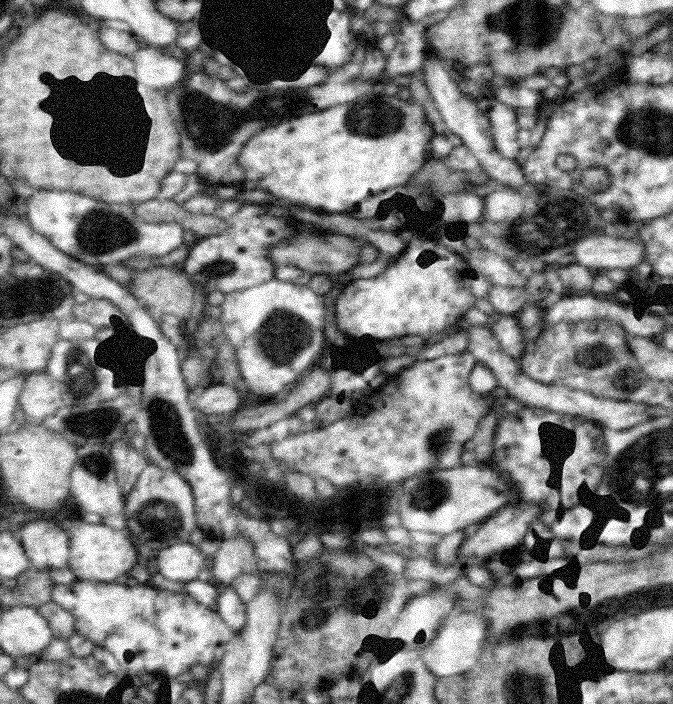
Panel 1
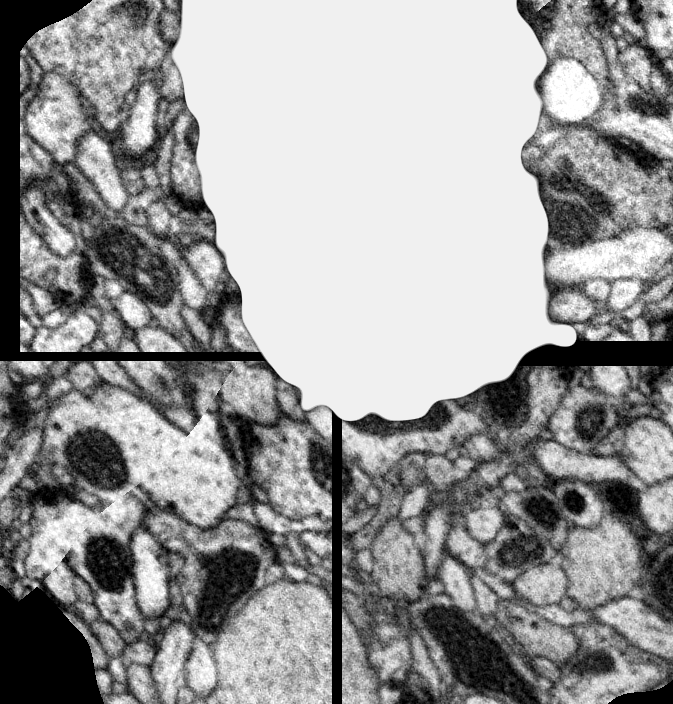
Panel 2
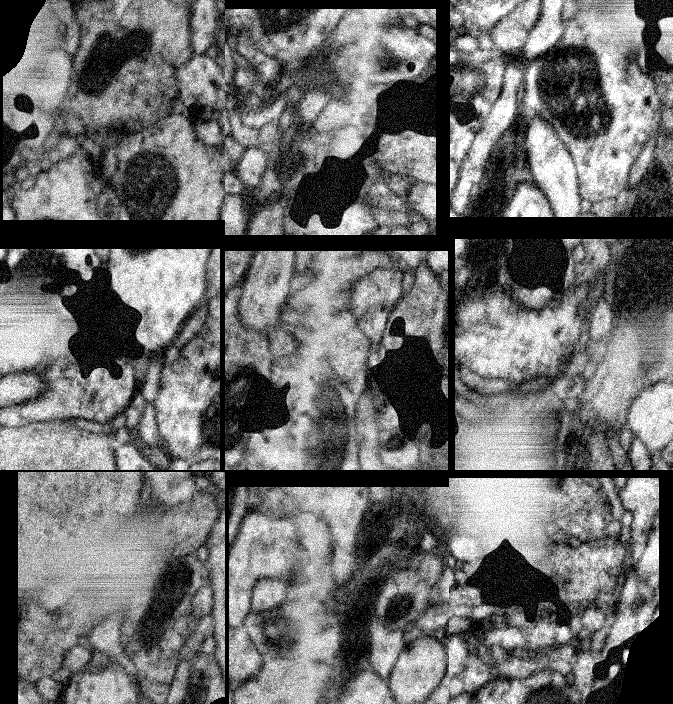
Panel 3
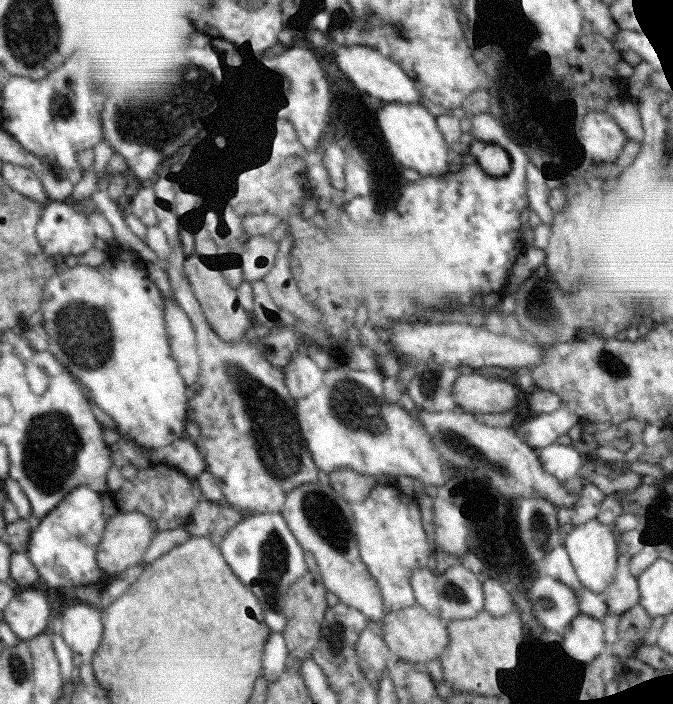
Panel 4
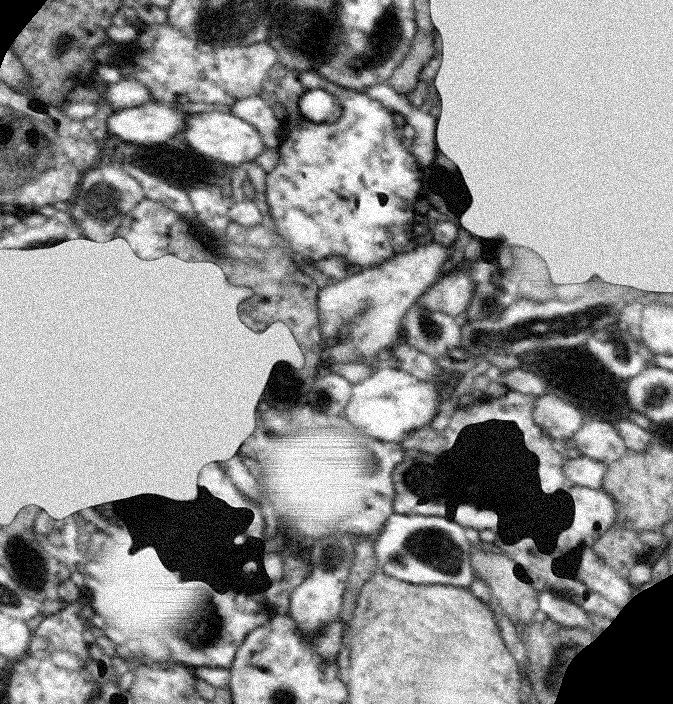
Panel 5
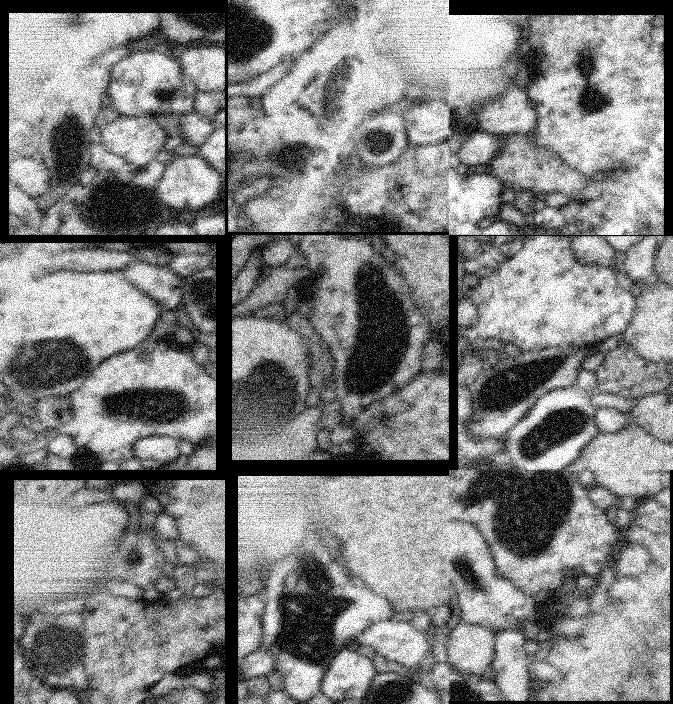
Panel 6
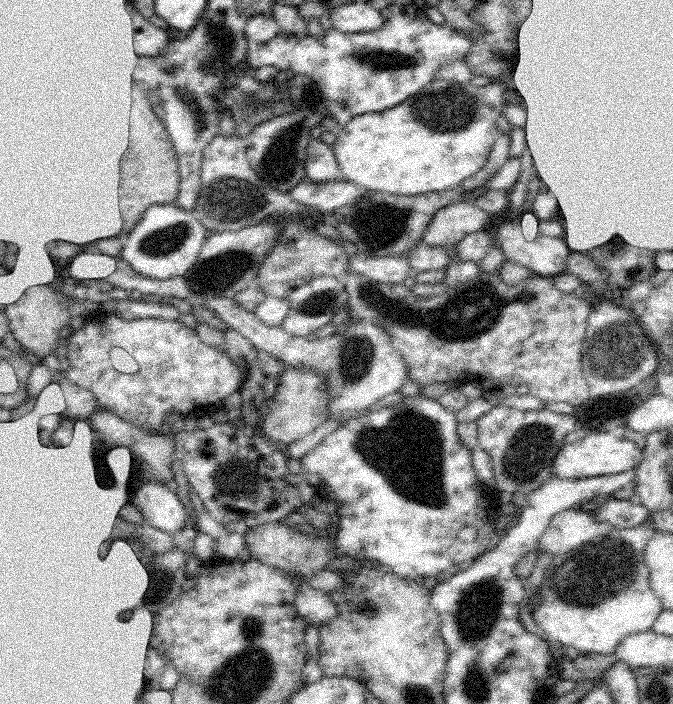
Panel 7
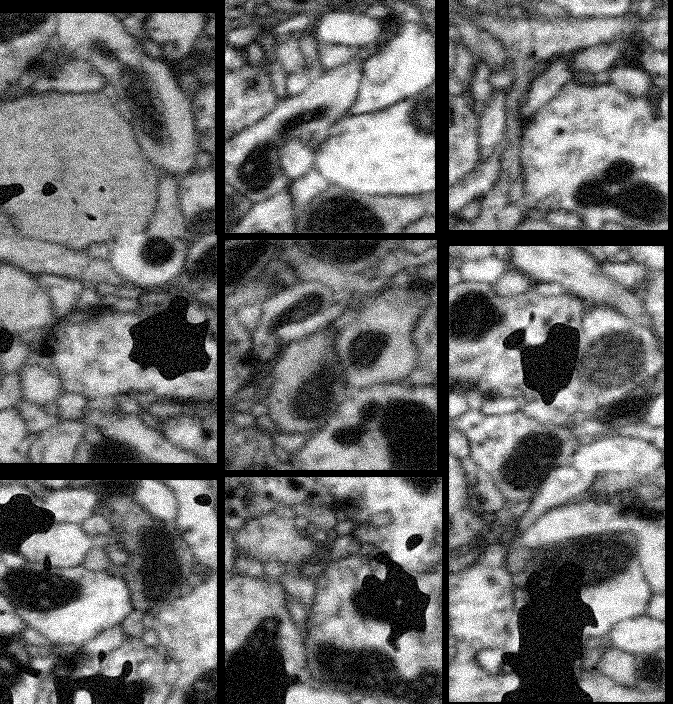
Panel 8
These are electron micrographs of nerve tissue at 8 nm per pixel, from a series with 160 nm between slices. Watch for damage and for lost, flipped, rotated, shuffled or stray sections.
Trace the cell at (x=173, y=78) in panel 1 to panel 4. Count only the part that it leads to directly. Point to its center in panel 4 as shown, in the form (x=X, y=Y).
(x=82, y=624)

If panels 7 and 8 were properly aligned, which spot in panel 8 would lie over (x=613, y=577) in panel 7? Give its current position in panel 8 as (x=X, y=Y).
(x=616, y=568)

